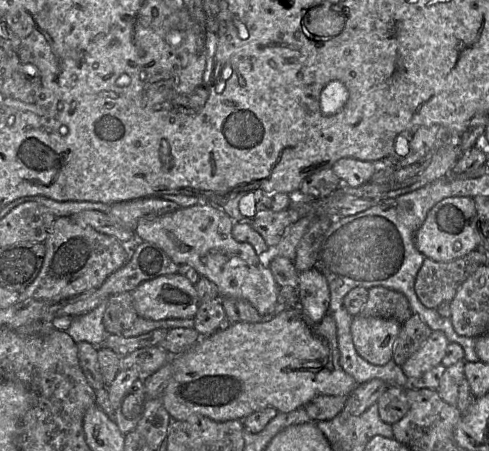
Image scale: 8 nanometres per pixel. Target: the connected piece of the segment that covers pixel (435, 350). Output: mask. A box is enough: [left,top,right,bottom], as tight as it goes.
[401,331,449,378]

